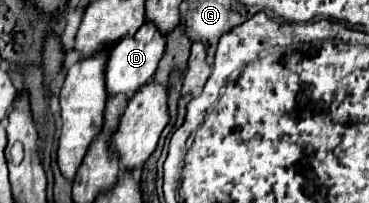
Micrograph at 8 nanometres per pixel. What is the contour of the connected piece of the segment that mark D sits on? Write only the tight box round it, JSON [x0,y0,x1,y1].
[105,22,167,96]

